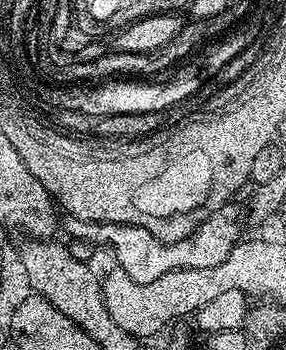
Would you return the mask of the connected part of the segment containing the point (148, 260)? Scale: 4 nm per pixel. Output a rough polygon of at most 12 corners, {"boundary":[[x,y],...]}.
{"boundary":[[223,212],[176,242],[149,228],[62,219],[68,239],[104,246],[152,282],[214,268],[241,240]]}

